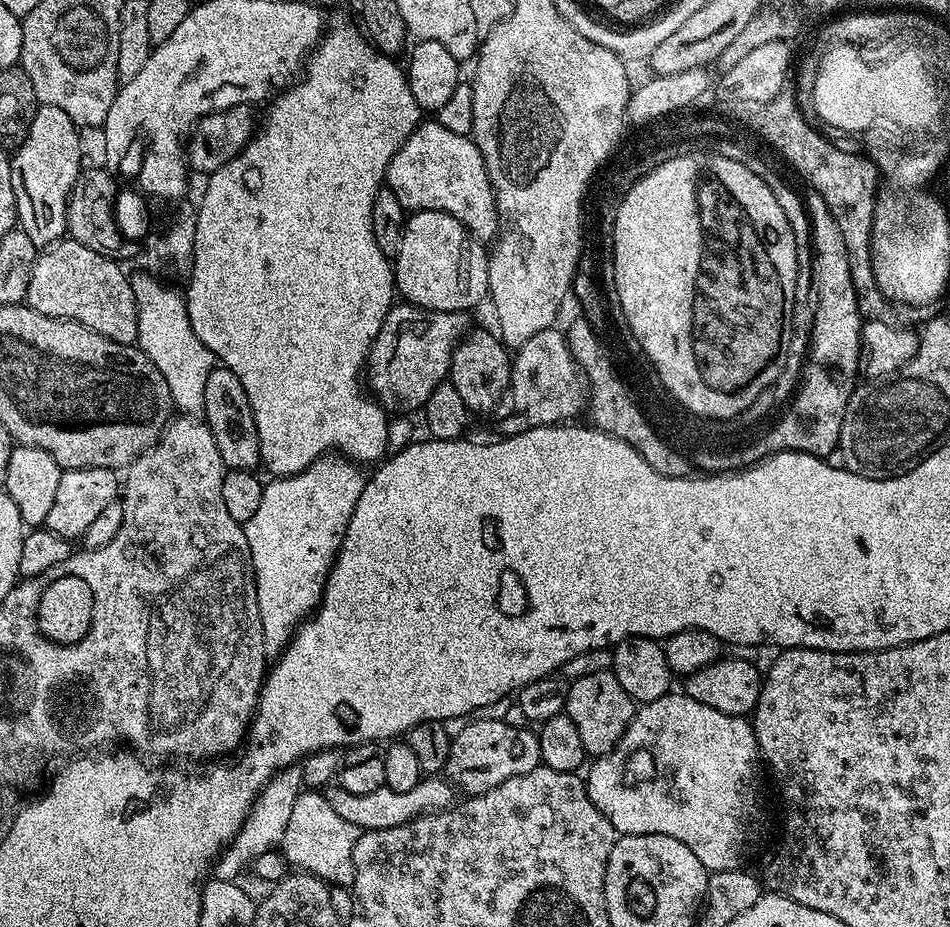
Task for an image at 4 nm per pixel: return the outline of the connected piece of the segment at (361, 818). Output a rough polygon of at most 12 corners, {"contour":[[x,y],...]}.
{"contour":[[432,774],[414,790],[327,789],[330,806],[361,830],[390,830],[454,803]]}

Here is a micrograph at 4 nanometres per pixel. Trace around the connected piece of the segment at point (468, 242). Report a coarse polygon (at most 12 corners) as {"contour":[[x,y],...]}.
{"contour":[[414,212],[396,291],[431,312],[488,296],[485,245],[445,212]]}

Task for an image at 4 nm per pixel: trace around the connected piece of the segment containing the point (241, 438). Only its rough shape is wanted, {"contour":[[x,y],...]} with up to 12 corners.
{"contour":[[238,374],[206,378],[202,416],[225,469],[260,464],[258,426]]}

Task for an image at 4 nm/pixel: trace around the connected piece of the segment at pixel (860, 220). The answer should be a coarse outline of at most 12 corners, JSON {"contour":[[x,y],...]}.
{"contour":[[809,123],[783,163],[822,194],[852,279],[872,275],[876,164]]}

